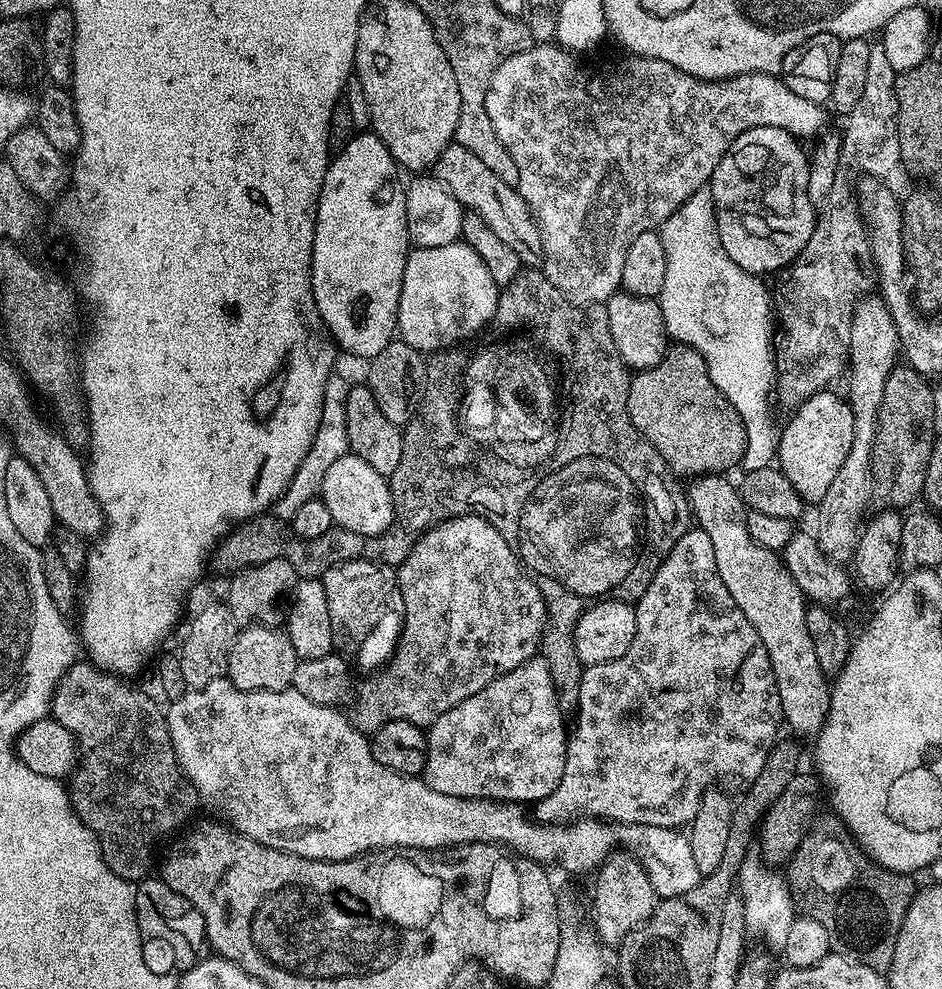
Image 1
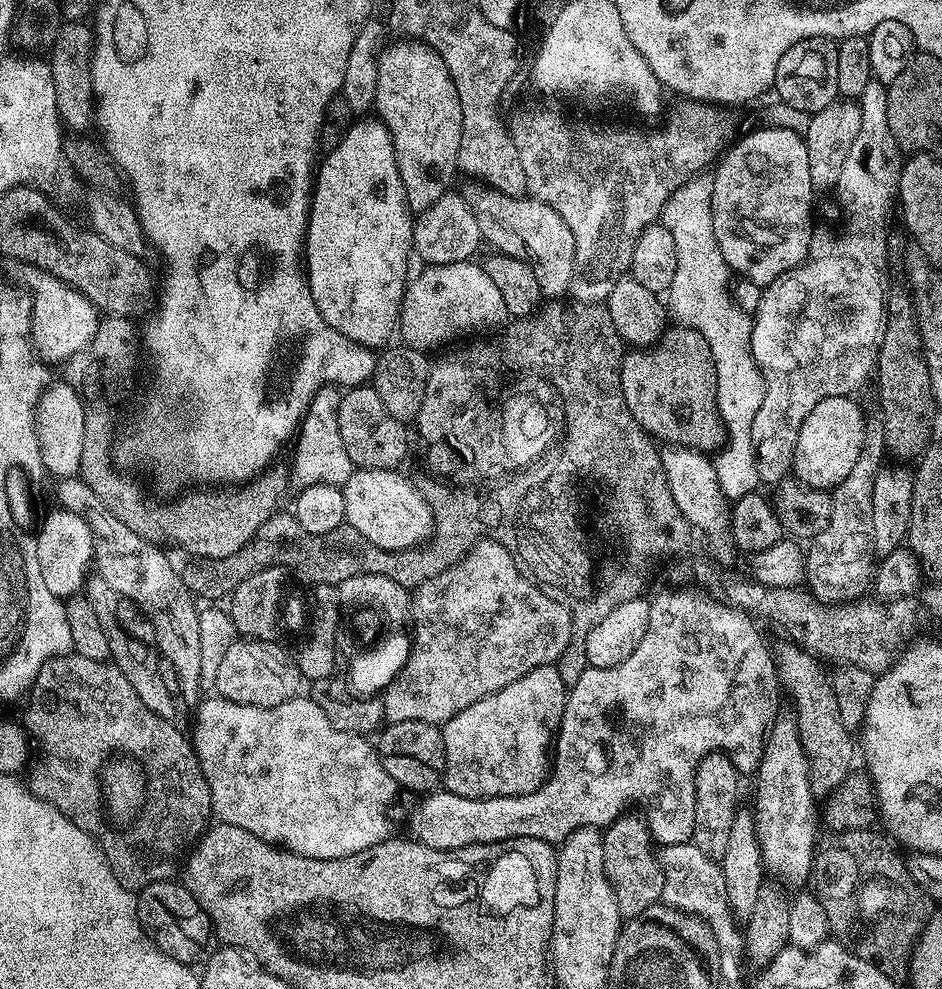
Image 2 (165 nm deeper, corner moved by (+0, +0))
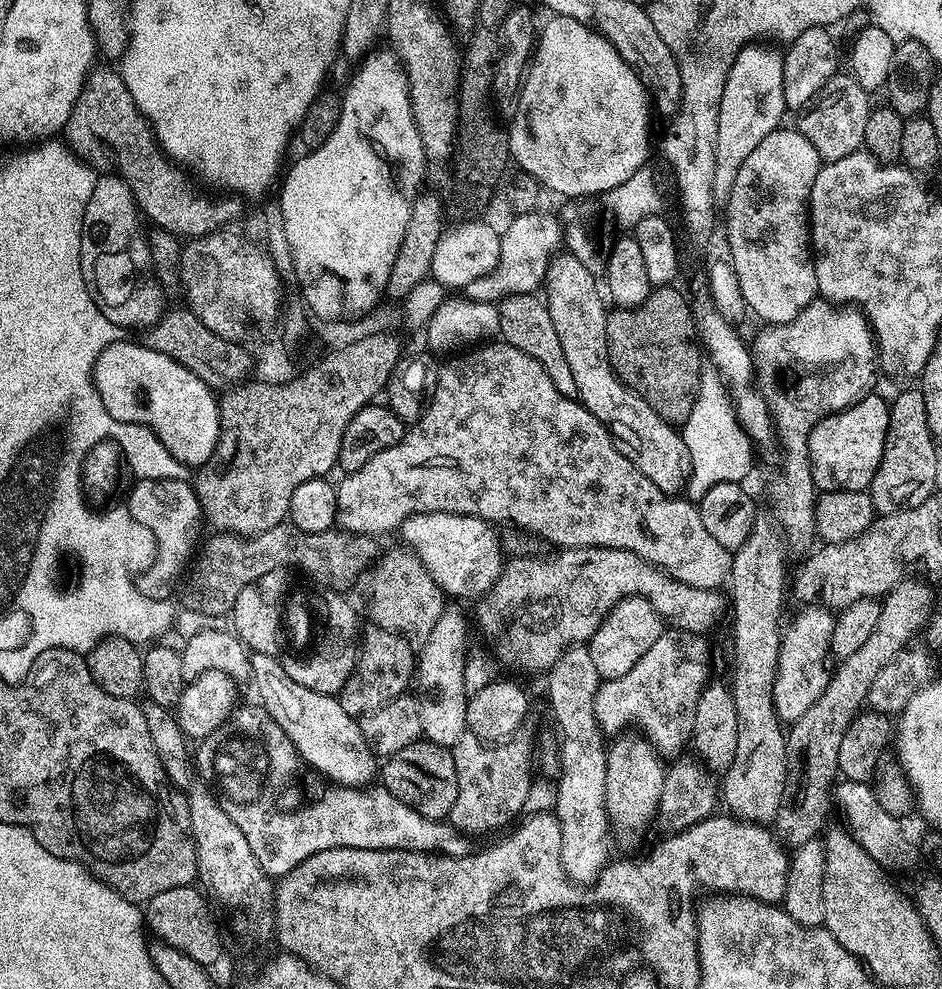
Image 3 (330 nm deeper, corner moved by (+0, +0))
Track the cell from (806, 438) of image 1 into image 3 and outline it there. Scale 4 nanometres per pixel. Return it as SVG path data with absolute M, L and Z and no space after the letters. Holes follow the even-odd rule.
M869 394L856 401L849 408L841 412L832 412L823 416L816 423L808 439L808 457L812 463L812 481L820 490L839 490L845 488L851 492L862 492L871 489L872 479L878 470L878 462L882 460L886 446L886 430L888 429L888 410L890 407L887 399Z

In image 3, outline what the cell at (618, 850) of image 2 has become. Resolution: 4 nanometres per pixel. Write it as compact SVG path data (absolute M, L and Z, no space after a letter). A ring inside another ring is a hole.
M624 734L607 745L606 751L606 814L611 831L621 840L622 843L636 844L640 840L640 835L647 830L652 824L652 819L657 819L660 810L660 799L662 798L662 790L664 789L664 778L666 768L660 765L662 761L661 753L657 752L643 735L640 734Z

